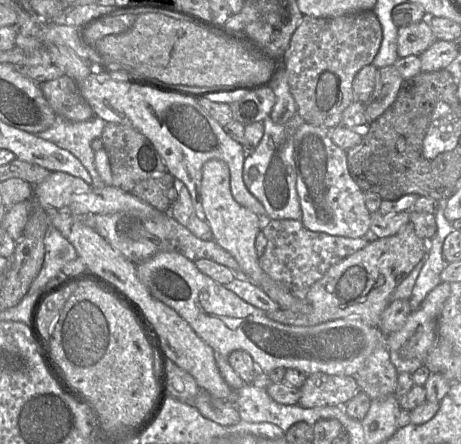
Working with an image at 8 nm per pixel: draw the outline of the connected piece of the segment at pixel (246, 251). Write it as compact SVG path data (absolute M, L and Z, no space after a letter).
M211 159L204 163L201 200L206 222L213 233L213 240L235 258L243 278L250 280L264 290L273 288L275 285L283 285L269 278L259 265L255 240L262 229L263 221L255 213L242 207L234 200L230 189L230 170L225 162Z

